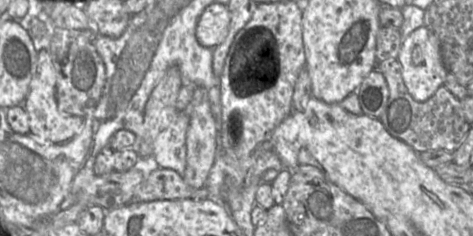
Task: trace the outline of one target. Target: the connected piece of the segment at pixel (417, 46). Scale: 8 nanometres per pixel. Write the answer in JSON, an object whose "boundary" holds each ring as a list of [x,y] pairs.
{"boundary":[[[419,27],[402,40],[397,56],[402,66],[402,78],[409,94],[419,102],[424,102],[440,88],[448,74],[443,62],[440,42],[429,27]]]}

